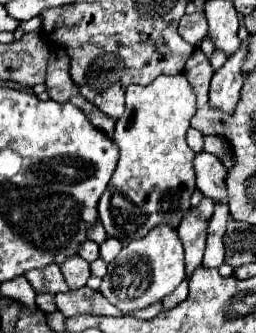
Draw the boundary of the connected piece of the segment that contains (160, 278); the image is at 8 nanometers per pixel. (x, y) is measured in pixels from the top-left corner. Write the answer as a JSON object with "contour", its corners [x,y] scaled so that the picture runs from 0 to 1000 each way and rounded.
{"contour":[[[613,679],[566,715],[480,739],[465,769],[418,799],[418,823],[395,847],[387,877],[480,943],[504,943],[574,925],[605,907],[629,907],[707,853],[715,835],[715,739],[691,715],[691,697],[660,691],[660,679]]]}

